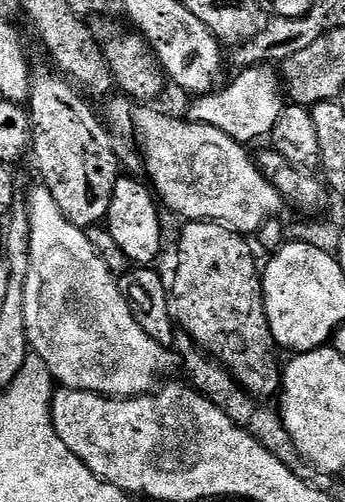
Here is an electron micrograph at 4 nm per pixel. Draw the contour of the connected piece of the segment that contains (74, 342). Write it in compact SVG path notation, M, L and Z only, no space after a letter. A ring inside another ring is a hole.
M37 185L32 189L31 196L26 196L25 202L31 217L29 277L23 286L25 329L30 350L45 361L52 379L63 387L92 391L94 395L108 395L110 399L132 399L134 395L148 394L167 377L162 375L169 374L174 363L176 366L176 356L174 359L168 348L153 341L153 337L137 325L119 288L116 272L107 268L99 251L91 244L90 234L61 213L53 193L46 186Z

